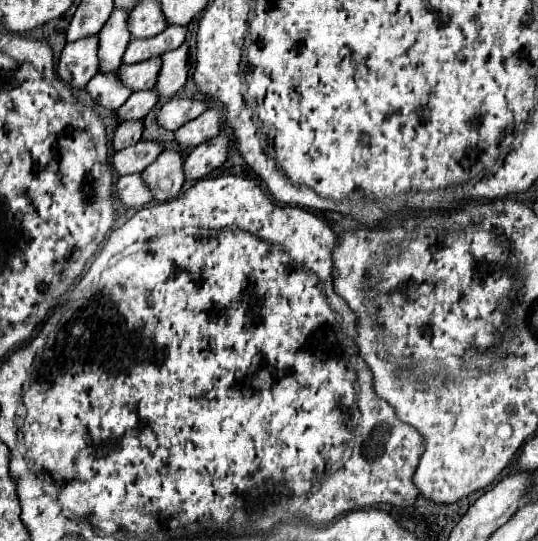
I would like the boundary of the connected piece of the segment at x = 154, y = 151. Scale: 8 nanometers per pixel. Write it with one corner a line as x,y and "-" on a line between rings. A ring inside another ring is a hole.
140,140
130,148
124,148
114,154
112,164
120,176
144,172
146,166
158,158
158,154
164,150
164,144
160,140

